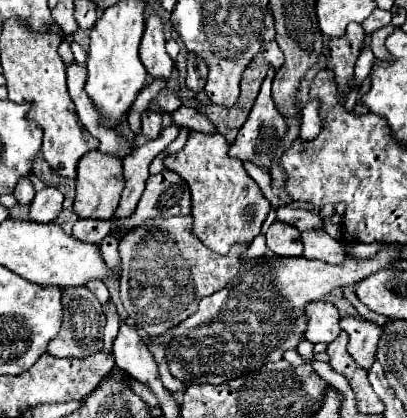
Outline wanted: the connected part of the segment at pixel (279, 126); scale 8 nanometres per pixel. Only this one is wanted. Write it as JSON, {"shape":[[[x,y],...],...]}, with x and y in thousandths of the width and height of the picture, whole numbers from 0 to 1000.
{"shape":[[[661,156],[661,170],[656,170],[656,184],[641,203],[641,218],[631,227],[631,242],[607,280],[607,289],[597,294],[597,304],[587,309],[572,347],[563,352],[563,376],[582,376],[592,385],[622,385],[631,400],[646,400],[656,409],[666,409],[666,371],[671,361],[695,342],[700,323],[705,323],[705,294],[695,285],[695,275],[681,266],[671,237],[666,237],[666,194],[671,194],[671,179],[676,179],[676,160]]]}

